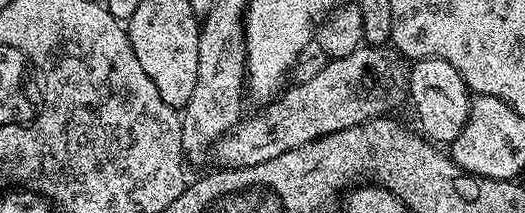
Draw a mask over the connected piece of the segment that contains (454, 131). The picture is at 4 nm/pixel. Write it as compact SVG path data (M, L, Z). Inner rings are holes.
M438 58L417 60L406 72L406 92L412 95L412 108L416 111L419 131L437 146L451 146L466 126L470 93L462 74L450 62Z

